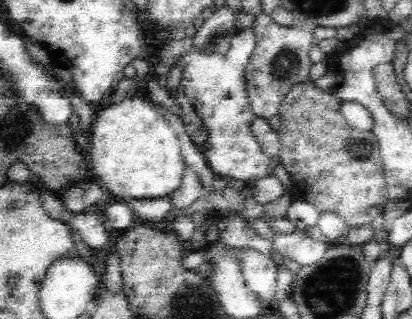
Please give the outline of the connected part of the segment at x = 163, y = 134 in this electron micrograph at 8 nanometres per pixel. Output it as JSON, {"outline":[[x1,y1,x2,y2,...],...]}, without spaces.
{"outline":[[127,98,117,106,95,108,95,122,91,128,91,176,113,196,131,200,155,200,171,194,181,186,185,172,185,158,181,154,181,140,171,124,161,116,147,98]]}

